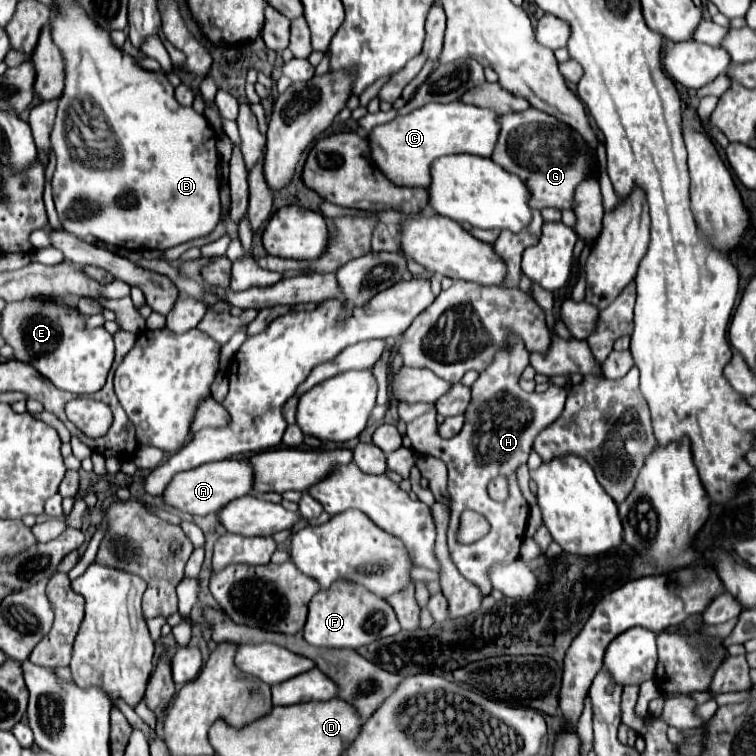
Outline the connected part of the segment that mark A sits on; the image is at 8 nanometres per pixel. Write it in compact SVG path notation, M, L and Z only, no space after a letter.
M220 460L220 462L208 462L198 466L198 470L186 470L186 474L176 474L174 482L166 488L166 494L162 494L164 504L188 512L206 516L210 512L222 510L228 502L250 494L252 490L252 466L246 460Z

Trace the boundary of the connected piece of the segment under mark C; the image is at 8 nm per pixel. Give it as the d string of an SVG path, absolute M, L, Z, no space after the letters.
M462 102L426 104L392 122L374 126L368 134L370 160L398 186L430 186L430 164L446 154L492 156L498 140L498 114Z

